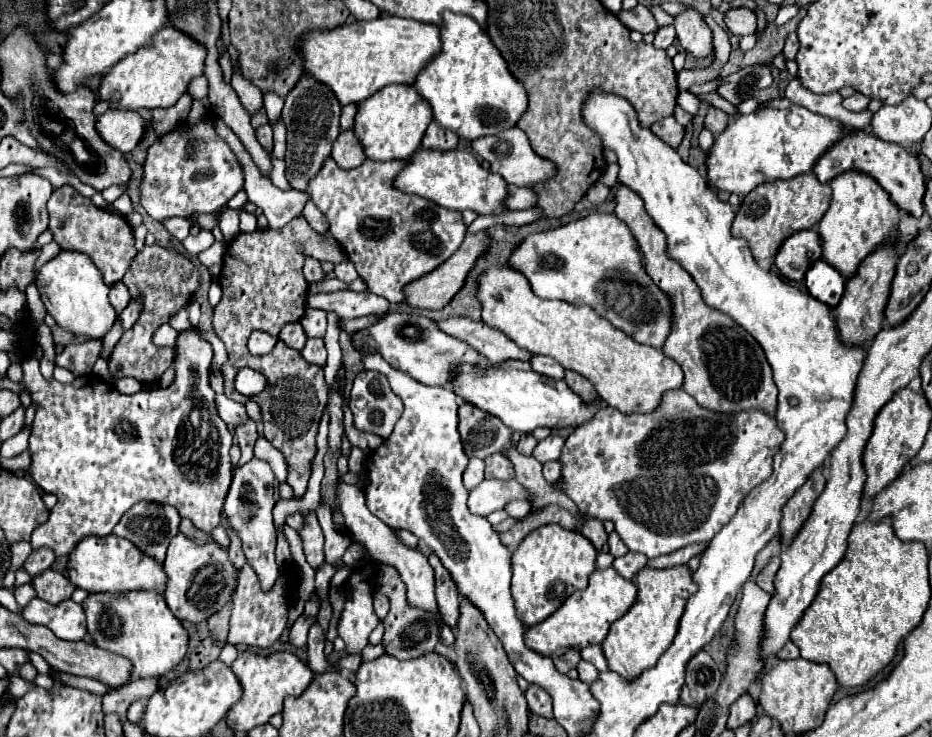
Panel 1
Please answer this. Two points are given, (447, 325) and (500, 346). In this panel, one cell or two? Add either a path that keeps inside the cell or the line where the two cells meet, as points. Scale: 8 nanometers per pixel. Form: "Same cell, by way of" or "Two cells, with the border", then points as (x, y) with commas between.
Same cell, by way of (478, 327), (489, 339)

